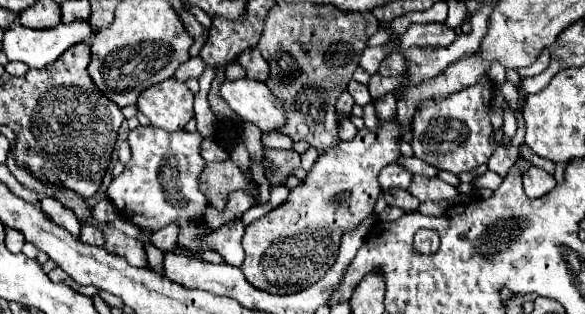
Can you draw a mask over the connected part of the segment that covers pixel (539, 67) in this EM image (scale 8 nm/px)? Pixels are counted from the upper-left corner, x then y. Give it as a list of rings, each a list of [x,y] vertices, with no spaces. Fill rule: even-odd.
[[[545,49],[538,59],[529,67],[523,67],[519,68],[517,70],[519,72],[519,75],[521,77],[533,77],[537,74],[540,74],[543,72],[549,65],[550,63],[550,53],[547,49]]]

